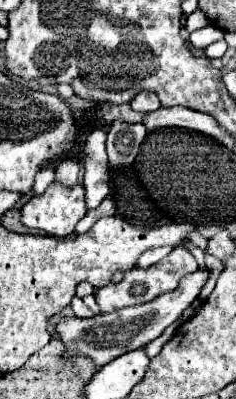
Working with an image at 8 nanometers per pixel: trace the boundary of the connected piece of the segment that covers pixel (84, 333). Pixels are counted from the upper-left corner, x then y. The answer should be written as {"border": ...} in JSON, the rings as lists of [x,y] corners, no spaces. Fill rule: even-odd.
{"border":[[[200,268],[194,274],[188,274],[186,278],[182,278],[180,286],[174,292],[162,294],[152,302],[124,308],[124,310],[114,310],[110,314],[98,314],[88,320],[74,318],[74,316],[60,318],[56,324],[56,334],[58,334],[58,340],[66,348],[66,358],[76,358],[76,354],[84,354],[98,368],[102,368],[108,362],[112,362],[114,358],[118,358],[130,350],[142,348],[144,344],[156,340],[172,322],[176,322],[182,316],[182,312],[192,304],[192,300],[198,298],[200,288],[204,286],[206,278],[208,278],[206,268]]]}

